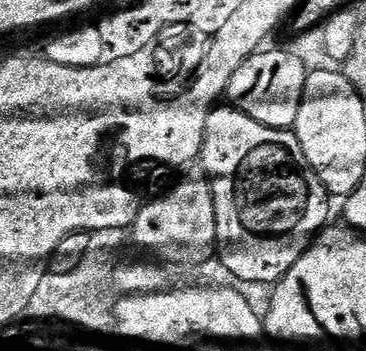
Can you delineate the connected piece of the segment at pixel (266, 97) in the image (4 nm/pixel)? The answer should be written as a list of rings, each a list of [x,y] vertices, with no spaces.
[[[258,50],[248,56],[231,74],[231,82],[227,93],[227,100],[232,107],[239,109],[243,114],[255,118],[263,126],[272,128],[292,129],[295,118],[299,114],[299,106],[305,89],[307,75],[306,64],[285,50],[279,52],[265,52]]]

